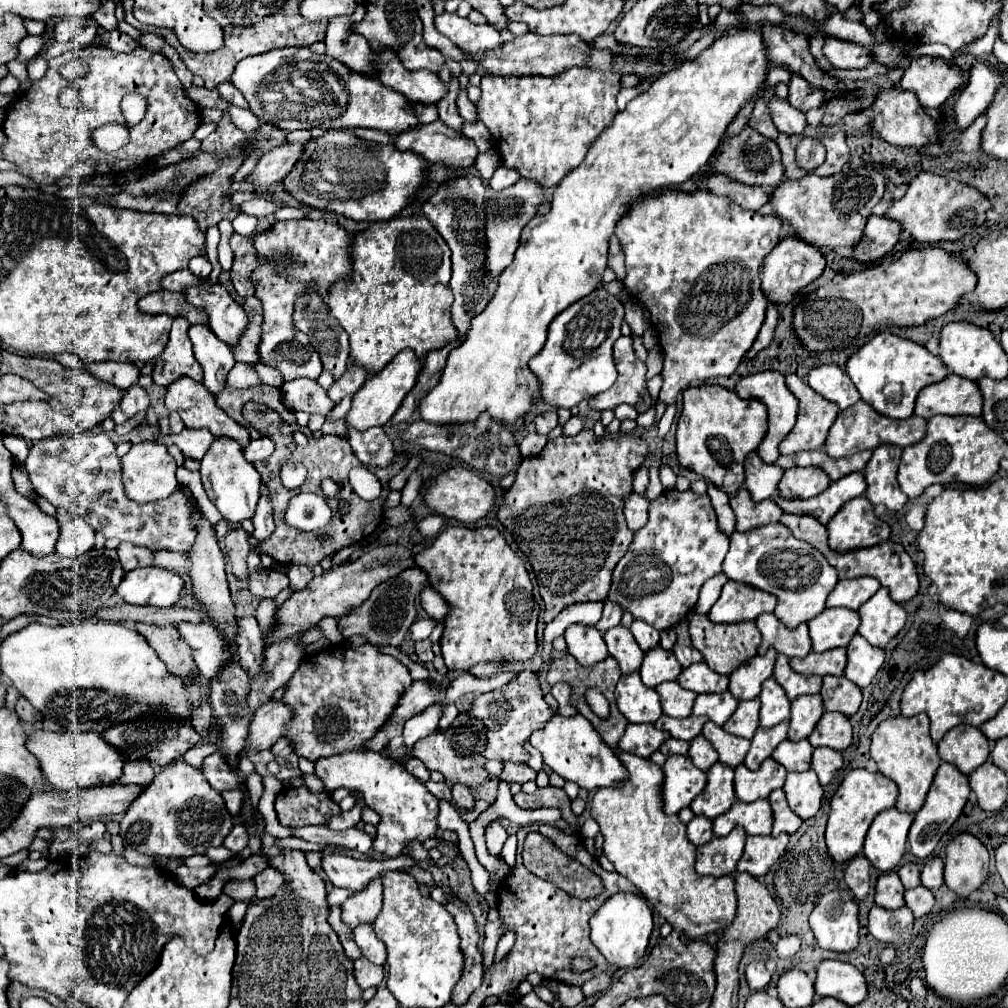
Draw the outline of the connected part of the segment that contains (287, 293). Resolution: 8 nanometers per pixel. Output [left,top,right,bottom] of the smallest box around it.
[252,219,352,383]

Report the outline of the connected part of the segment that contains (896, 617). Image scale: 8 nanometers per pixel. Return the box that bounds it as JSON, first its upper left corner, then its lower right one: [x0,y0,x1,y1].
[858,587,906,647]

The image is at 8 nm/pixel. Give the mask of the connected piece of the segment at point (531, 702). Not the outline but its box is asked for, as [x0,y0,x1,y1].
[470,669,554,761]

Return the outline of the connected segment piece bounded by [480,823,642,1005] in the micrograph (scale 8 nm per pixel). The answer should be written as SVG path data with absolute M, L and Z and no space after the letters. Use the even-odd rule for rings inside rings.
M534 823L534 825L526 825L526 827L520 827L518 831L518 859L516 859L516 869L510 873L510 877L506 881L500 883L498 887L498 897L500 897L500 917L504 921L504 925L516 933L516 943L512 947L512 951L508 953L506 959L502 959L500 963L494 963L492 969L486 969L484 973L484 985L480 987L480 1005L484 1003L484 999L488 995L504 995L508 993L514 985L518 985L520 981L526 979L526 975L530 971L536 971L540 973L544 979L554 979L554 981L562 981L562 983L568 983L568 985L582 985L584 981L588 981L592 977L594 971L602 973L610 973L614 975L616 969L614 967L608 967L606 959L600 955L600 951L596 951L596 947L592 945L592 941L588 939L590 935L590 917L594 915L596 909L600 909L600 905L604 905L604 901L608 897L612 897L614 893L618 891L626 891L626 893L636 893L636 895L642 895L640 889L632 887L632 883L620 875L620 873L608 873L602 869L602 865L598 863L596 857L592 857L586 849L584 849L584 839L580 833L564 833L562 829L558 827L552 827L552 825L542 825L542 823ZM530 831L540 831L542 835L550 837L564 853L572 855L574 859L578 859L582 865L586 865L588 869L592 869L596 875L600 875L604 879L604 885L606 885L606 891L600 895L600 897L594 897L594 899L576 899L574 895L558 889L554 883L550 881L544 881L544 879L538 879L534 877L524 865L522 865L522 843L524 843L524 837L530 833ZM574 957L586 957L594 963L592 969L588 971L582 971L582 973L576 973L572 969L572 959Z

